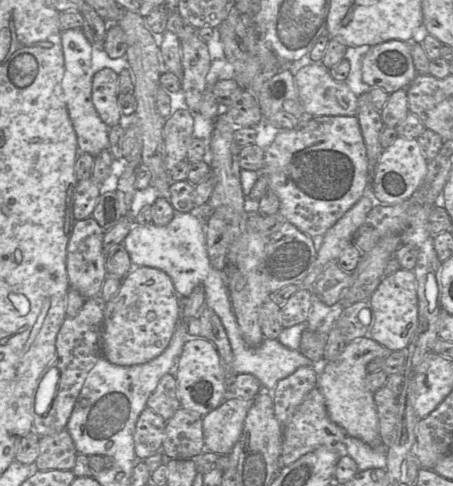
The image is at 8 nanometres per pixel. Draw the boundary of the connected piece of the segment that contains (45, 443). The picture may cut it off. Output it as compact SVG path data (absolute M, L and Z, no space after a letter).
M67 429L40 437L39 455L35 461L38 470L72 470L78 452Z

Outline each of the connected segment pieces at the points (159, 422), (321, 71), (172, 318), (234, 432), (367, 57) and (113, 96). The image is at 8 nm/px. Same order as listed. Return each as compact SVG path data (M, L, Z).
M148 406L141 412L134 432L134 451L144 460L162 450L166 421Z
M305 61L295 67L295 84L299 99L305 112L312 116L356 116L358 111L358 96L345 82L337 82L332 78L329 69L322 61L312 63Z
M133 267L122 279L117 294L106 303L102 356L120 366L146 363L166 349L179 320L180 297L171 278L158 268Z
M228 396L220 406L203 416L205 450L228 455L241 437L252 404L253 399Z
M401 40L371 46L363 56L361 71L367 86L382 88L388 94L407 88L417 76L410 44Z
M104 68L94 74L92 102L107 126L113 127L124 122L118 104L118 74L114 70Z

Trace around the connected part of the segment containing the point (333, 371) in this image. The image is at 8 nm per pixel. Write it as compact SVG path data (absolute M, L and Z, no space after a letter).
M362 337L347 343L344 351L334 361L313 363L318 368L318 385L325 398L328 416L343 428L348 436L358 438L371 447L382 444L378 413L372 393L366 384L367 364L376 357L387 357L392 351L371 337Z

